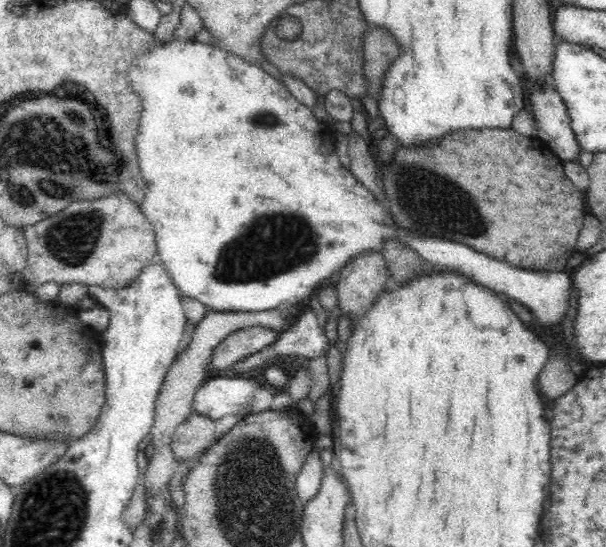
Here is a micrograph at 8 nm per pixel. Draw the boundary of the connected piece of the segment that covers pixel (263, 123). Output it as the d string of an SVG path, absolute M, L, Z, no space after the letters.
M155 39L155 47L149 53L141 55L139 59L132 57L128 63L124 81L126 81L130 91L135 91L136 97L140 101L139 125L136 127L135 135L135 153L139 156L139 167L146 189L144 190L145 197L139 207L154 230L156 260L169 270L170 277L173 278L177 288L181 290L183 297L197 299L206 307L206 311L217 309L223 312L257 313L275 309L281 303L299 305L300 302L308 299L313 287L317 287L325 279L330 279L329 277L333 273L339 272L344 263L347 263L351 257L365 253L365 251L379 251L379 254L382 254L383 241L398 239L407 248L411 248L425 265L431 264L439 270L445 268L457 270L461 274L475 278L482 285L507 294L511 300L520 301L532 311L538 323L537 327L543 331L550 326L559 326L564 322L567 309L569 309L569 295L571 295L571 278L567 272L527 269L523 266L511 265L509 262L501 262L497 258L491 258L461 243L429 236L410 235L406 231L400 231L389 216L389 209L385 207L385 204L377 201L366 187L358 183L357 178L353 176L349 168L341 166L332 142L333 133L329 131L328 127L324 123L318 122L313 116L312 110L298 102L284 83L275 81L271 75L257 69L257 65L246 61L241 54L233 55L225 49L215 49L215 45L195 43L195 41L175 41L175 39L173 41L159 41L159 39Z

